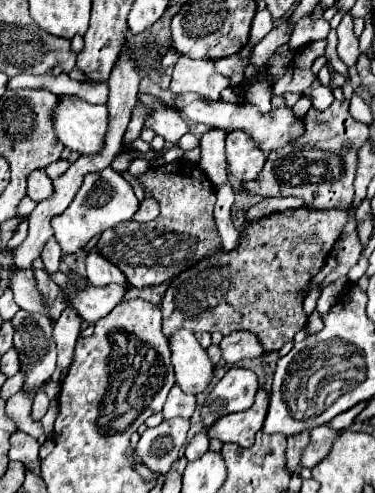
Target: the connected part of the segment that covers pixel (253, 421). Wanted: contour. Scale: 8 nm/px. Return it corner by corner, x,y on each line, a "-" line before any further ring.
259,388
255,394
255,404
249,410
227,414
207,430
209,440
219,438
221,442
235,442
241,448
249,448
253,444
257,430
261,430
263,426
267,406
269,406
269,394

